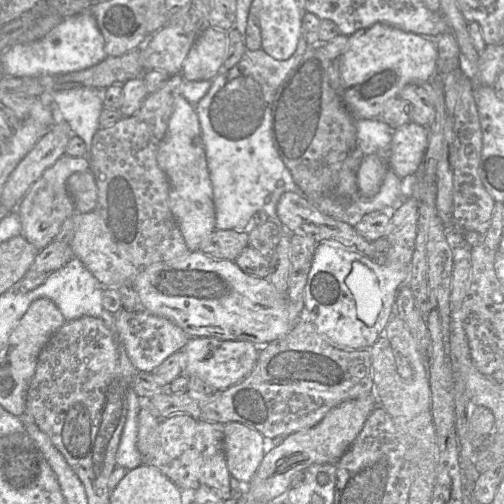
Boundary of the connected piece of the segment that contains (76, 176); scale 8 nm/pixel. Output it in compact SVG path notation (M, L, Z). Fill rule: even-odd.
M90 169L72 174L66 185L77 213L94 211L98 201L98 190L95 176Z

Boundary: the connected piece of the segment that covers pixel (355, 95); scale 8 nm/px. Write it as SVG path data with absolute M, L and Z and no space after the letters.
M381 22L349 35L347 47L339 57L343 102L353 118L380 118L386 103L398 97L406 84L430 81L437 73L438 51L432 41Z

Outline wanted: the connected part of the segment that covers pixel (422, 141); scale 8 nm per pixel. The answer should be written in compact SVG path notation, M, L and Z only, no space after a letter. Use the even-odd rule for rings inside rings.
M409 122L394 129L388 167L401 179L418 175L428 147L428 128Z

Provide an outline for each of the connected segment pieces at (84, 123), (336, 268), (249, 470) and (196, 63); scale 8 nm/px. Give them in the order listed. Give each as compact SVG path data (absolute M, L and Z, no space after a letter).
M73 87L53 94L53 106L58 118L67 124L72 135L80 137L86 145L86 159L90 168L90 151L94 135L99 130L99 117L104 110L103 92L91 87Z
M319 243L304 290L304 317L342 350L371 349L395 315L398 291L409 286L411 263L378 264L357 252Z
M229 422L224 428L224 450L231 477L250 483L264 456L263 435L239 422Z
M207 26L189 50L180 75L188 81L212 81L222 71L226 49L227 33Z

